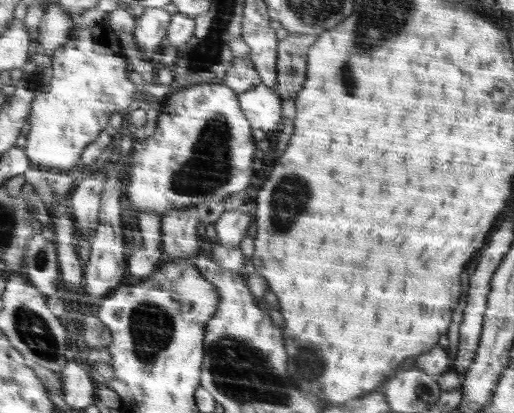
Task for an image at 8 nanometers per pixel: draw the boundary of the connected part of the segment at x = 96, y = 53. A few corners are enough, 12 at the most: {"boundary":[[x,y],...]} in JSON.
{"boundary":[[74,29],[33,100],[30,164],[75,173],[128,110],[118,36]]}

